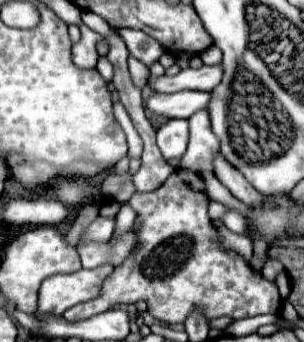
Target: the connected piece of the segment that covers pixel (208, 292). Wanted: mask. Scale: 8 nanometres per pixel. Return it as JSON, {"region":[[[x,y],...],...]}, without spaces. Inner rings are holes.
{"region":[[[180,168],[174,174],[170,174],[168,180],[164,182],[164,186],[160,186],[152,192],[136,192],[130,198],[130,206],[136,210],[138,218],[142,218],[142,234],[138,238],[140,240],[138,250],[134,250],[134,254],[130,254],[130,258],[122,266],[114,268],[112,276],[104,282],[104,294],[100,298],[96,298],[94,302],[84,302],[84,304],[72,306],[70,310],[64,312],[64,316],[70,322],[86,320],[86,318],[106,312],[112,304],[118,304],[118,302],[132,304],[138,300],[146,300],[148,312],[164,324],[184,324],[186,318],[196,308],[206,310],[208,320],[214,320],[220,316],[240,320],[240,318],[248,318],[248,316],[280,312],[282,298],[278,294],[276,284],[266,280],[262,274],[256,274],[248,266],[248,262],[244,262],[244,258],[238,256],[236,252],[222,250],[218,232],[212,226],[212,220],[208,216],[208,204],[210,204],[210,196],[206,192],[206,184],[204,184],[202,176],[192,170],[186,170],[186,168]]]}

